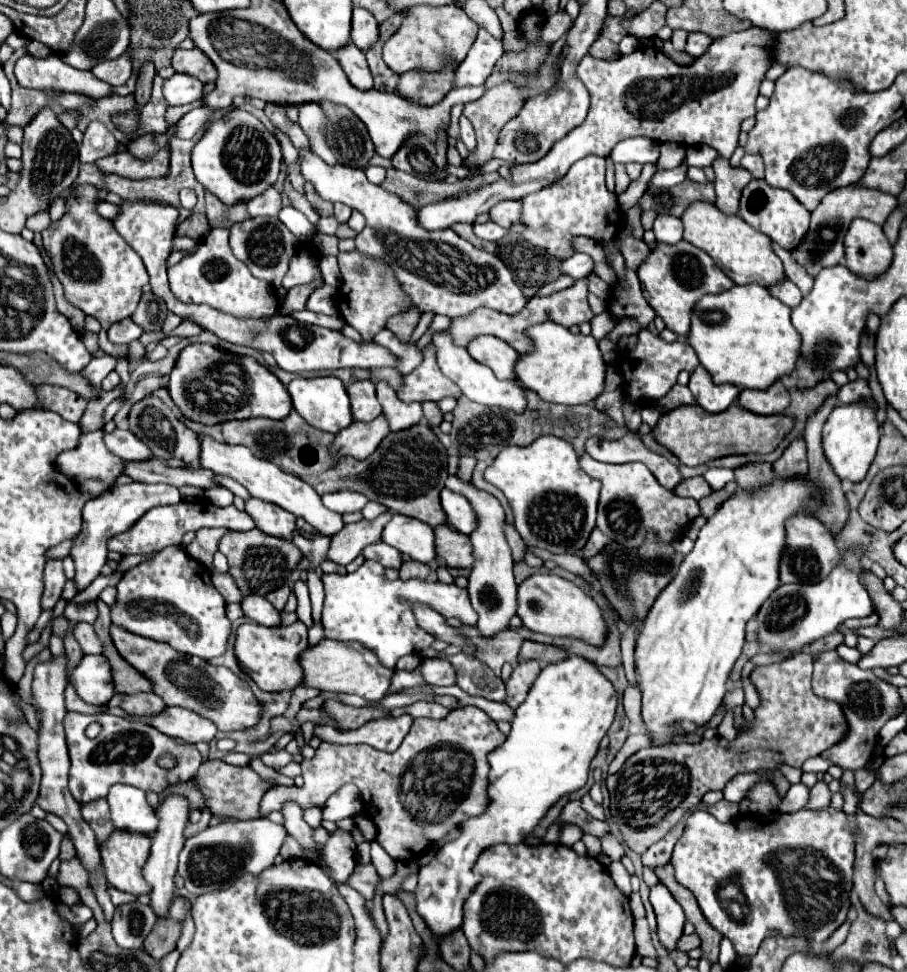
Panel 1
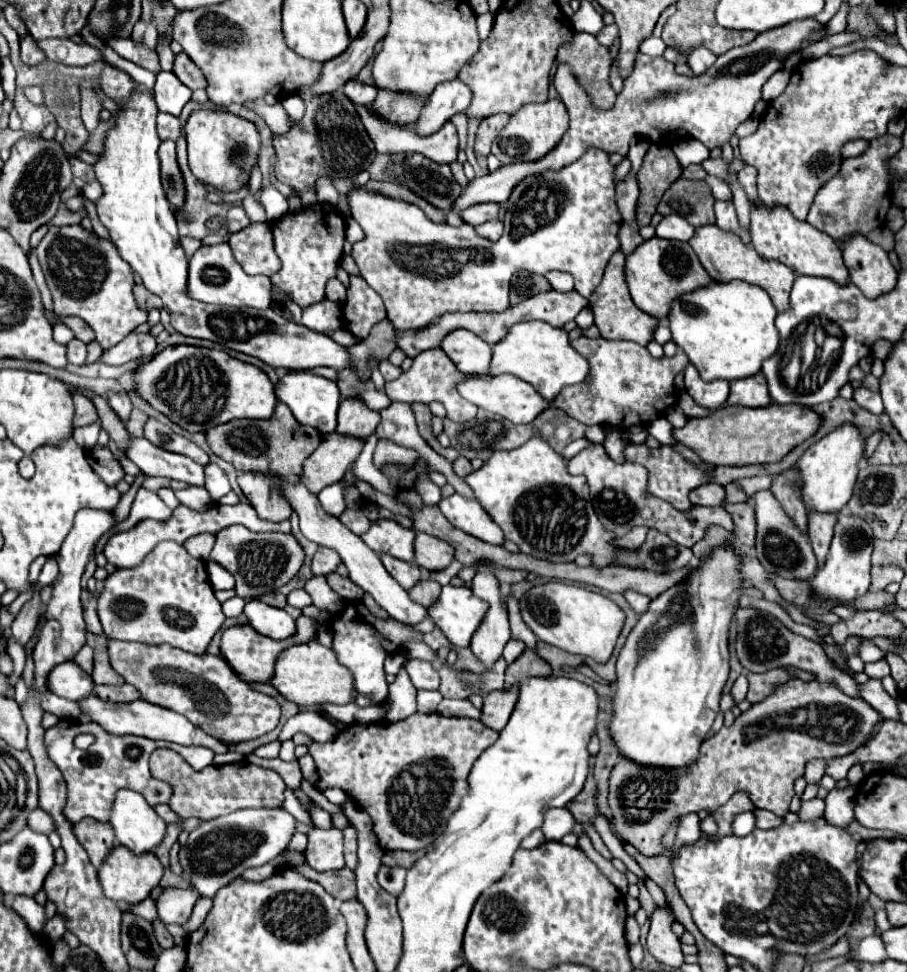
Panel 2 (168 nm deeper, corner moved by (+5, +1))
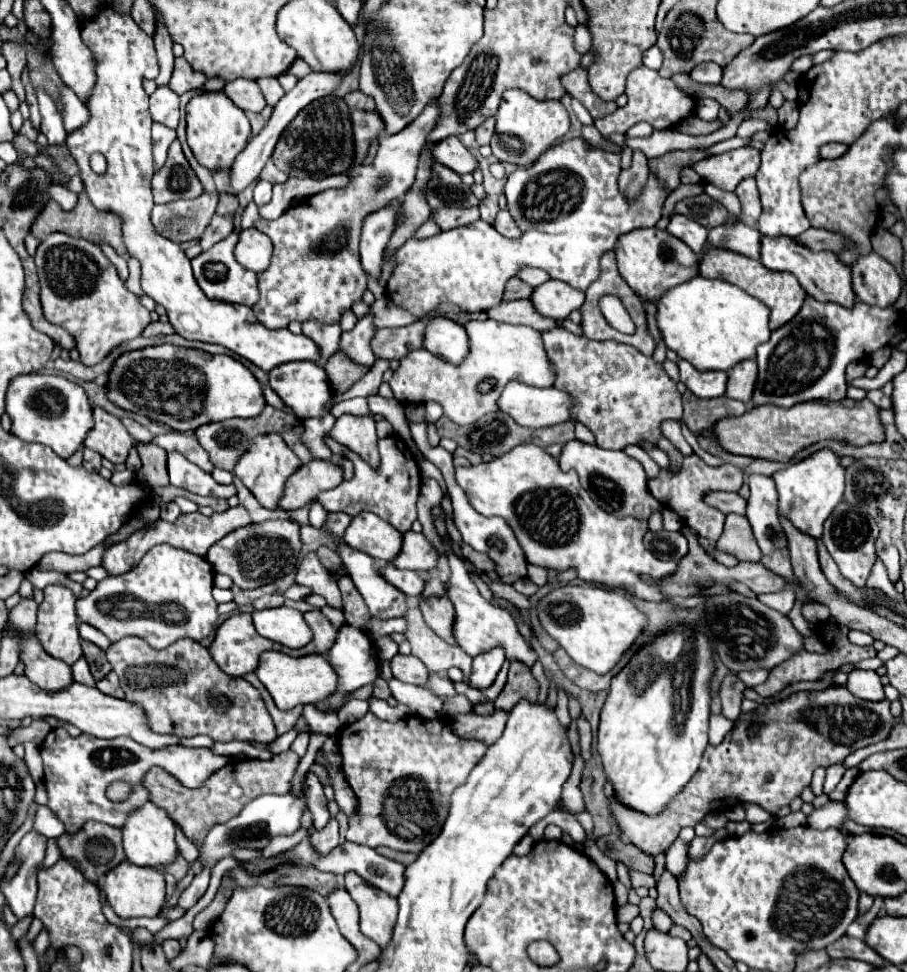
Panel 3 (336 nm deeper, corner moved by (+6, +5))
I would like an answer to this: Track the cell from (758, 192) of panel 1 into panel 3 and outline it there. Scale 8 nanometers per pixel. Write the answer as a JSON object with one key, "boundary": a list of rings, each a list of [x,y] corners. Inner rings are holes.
{"boundary":[[[762,235],[762,251],[760,251],[760,261],[764,267],[772,271],[790,271],[796,275],[800,285],[810,293],[812,297],[818,297],[820,301],[838,301],[840,305],[854,305],[856,295],[852,291],[852,281],[850,281],[850,267],[842,263],[832,251],[818,251],[814,253],[800,241],[788,235],[778,235],[778,237],[768,237]]]}

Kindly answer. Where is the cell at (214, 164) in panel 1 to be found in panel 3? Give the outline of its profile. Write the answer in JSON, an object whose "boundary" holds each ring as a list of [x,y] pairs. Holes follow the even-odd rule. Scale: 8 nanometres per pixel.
{"boundary":[[[222,91],[202,93],[186,105],[186,137],[196,161],[210,171],[230,169],[250,139],[250,121]]]}

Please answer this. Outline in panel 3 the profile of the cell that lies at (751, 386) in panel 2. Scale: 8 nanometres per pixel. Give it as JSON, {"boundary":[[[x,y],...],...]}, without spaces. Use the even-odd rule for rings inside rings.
{"boundary":[[[742,361],[742,365],[736,365],[734,369],[728,371],[726,397],[744,401],[746,405],[752,405],[756,377],[758,377],[756,361]]]}

